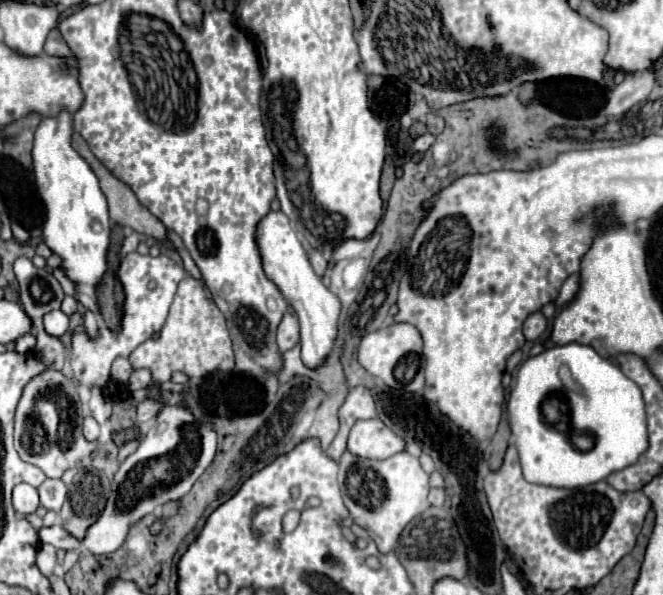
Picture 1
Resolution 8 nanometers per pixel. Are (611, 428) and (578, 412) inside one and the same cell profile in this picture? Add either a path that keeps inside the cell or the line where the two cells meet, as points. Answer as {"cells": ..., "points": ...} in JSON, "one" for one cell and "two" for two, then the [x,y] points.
{"cells":"one","points":[[596,417]]}

